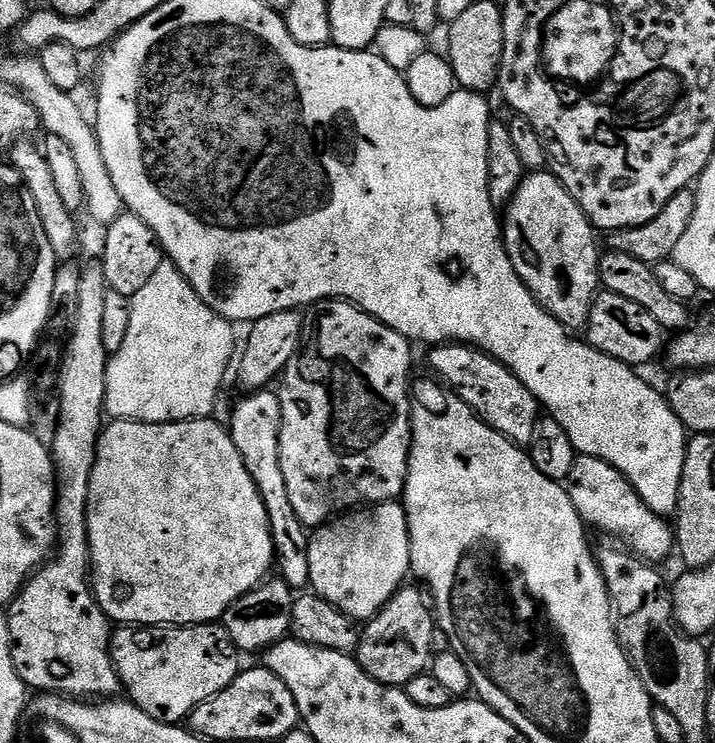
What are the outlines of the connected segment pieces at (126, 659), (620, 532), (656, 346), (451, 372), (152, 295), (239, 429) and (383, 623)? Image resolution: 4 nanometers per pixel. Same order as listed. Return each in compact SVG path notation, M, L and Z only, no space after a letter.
M216 622L183 626L120 626L113 631L110 647L123 691L128 691L127 699L163 724L187 721L199 704L226 690L242 671L240 649L234 646L228 631Z
M577 455L566 481L568 497L574 502L574 510L585 525L617 536L619 543L635 556L649 562L660 562L674 552L674 528L665 517L654 514L646 502L630 486L628 479L614 466L602 462L602 458Z
M601 291L592 301L592 309L586 325L587 332L586 340L592 347L610 358L633 366L650 363L659 352L661 355L666 344L665 329L660 327L654 314L642 310L638 302L630 302L630 298L622 298L622 294L613 292Z
M449 342L435 345L428 356L428 364L435 375L459 394L480 419L494 430L501 432L507 440L521 446L531 445L534 426L542 419L539 402L526 390L524 383L506 367L501 360L494 359L488 352L477 350L473 345Z
M165 262L154 270L150 282L130 297L129 329L121 349L111 353L106 370L106 394L104 410L117 420L137 420L147 424L173 424L179 420L198 420L213 415L228 363L233 363L238 348L233 325L218 315L190 286L190 282L176 269L175 264Z
M259 389L244 395L242 400L238 401L230 418L230 422L228 421L228 429L232 435L232 441L234 442L235 446L238 448L238 452L242 454L242 460L246 465L246 470L249 471L250 476L254 479L255 485L258 486L259 494L262 496L263 505L266 506L266 514L267 514L267 521L270 524L270 532L271 532L271 540L272 545L275 548L275 557L274 557L274 564L279 572L280 578L287 582L290 587L292 587L293 591L301 591L305 589L309 583L309 572L310 572L310 562L309 562L309 552L308 552L308 532L307 529L304 527L304 524L298 518L296 513L294 512L294 506L290 503L290 496L287 493L286 489L286 478L282 475L282 466L281 466L281 458L280 458L280 432L281 432L281 402L279 395L272 391L271 389Z
M408 587L399 588L384 609L363 625L354 653L362 670L383 684L406 686L415 676L425 675L434 655L432 643L438 625L433 609L423 591L420 593L418 589Z

